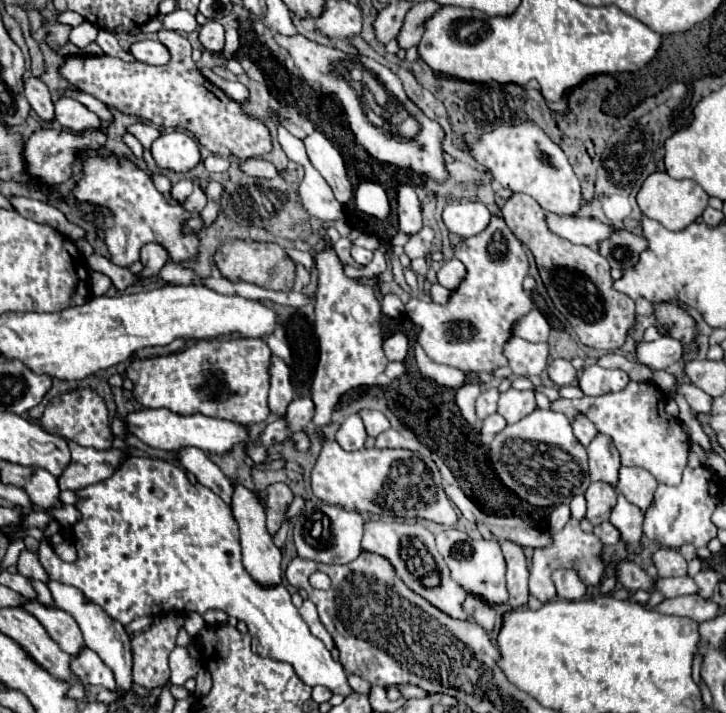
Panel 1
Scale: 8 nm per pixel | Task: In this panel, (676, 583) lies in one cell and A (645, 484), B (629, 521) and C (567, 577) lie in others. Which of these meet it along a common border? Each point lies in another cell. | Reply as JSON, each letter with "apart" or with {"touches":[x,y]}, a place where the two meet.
{"A":"apart","B":"apart","C":"apart"}

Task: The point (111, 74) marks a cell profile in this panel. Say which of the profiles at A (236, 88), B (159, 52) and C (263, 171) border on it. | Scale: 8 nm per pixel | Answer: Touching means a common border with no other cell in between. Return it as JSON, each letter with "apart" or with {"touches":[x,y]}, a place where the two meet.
{"A":{"touches":[219,88]},"B":{"touches":[157,65]},"C":{"touches":[253,157]}}

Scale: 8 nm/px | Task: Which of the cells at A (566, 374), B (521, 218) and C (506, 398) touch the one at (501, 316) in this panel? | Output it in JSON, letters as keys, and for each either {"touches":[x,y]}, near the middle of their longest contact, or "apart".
{"A":"apart","B":{"touches":[511,230]},"C":"apart"}

